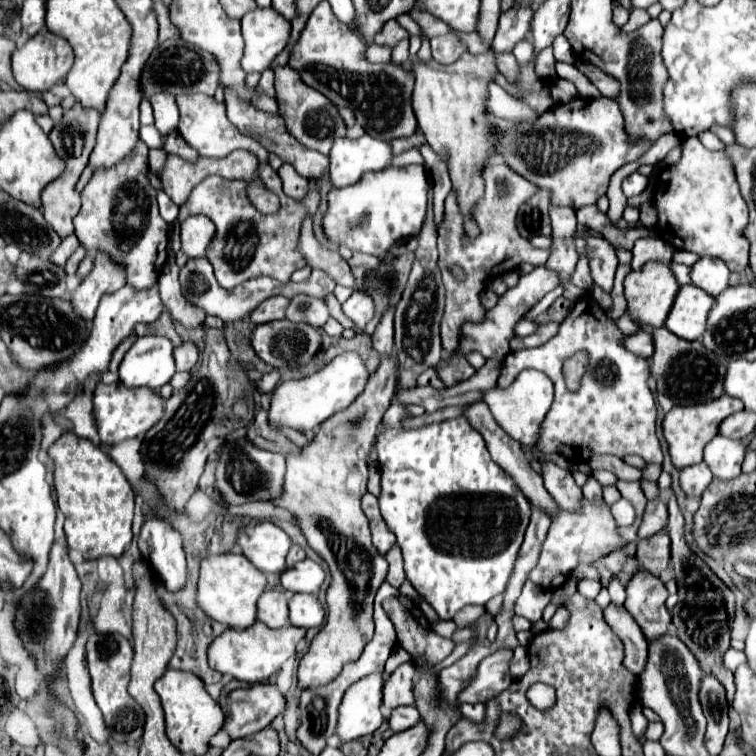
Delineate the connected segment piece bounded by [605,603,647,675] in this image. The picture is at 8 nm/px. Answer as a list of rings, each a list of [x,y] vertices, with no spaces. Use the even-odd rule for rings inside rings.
[[[615,603],[607,607],[605,621],[625,645],[625,659],[623,659],[625,669],[631,671],[633,675],[639,675],[647,661],[647,639],[641,627],[635,623],[633,615],[625,607],[619,607]]]

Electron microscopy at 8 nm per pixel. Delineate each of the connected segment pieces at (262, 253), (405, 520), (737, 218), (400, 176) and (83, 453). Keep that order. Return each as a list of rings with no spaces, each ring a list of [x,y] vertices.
[[[259,165],[259,175],[265,185],[281,199],[281,209],[273,215],[263,215],[249,203],[245,183],[241,181],[229,181],[211,175],[197,185],[197,213],[207,215],[217,227],[217,233],[207,247],[207,259],[215,267],[217,283],[225,289],[233,289],[247,279],[263,275],[285,283],[291,279],[291,273],[295,269],[305,267],[305,259],[297,253],[297,239],[303,217],[313,217],[319,207],[319,191],[311,187],[309,195],[303,201],[295,201],[283,193],[281,179],[275,169],[269,165]]]
[[[393,399],[391,405],[389,405],[389,409],[383,415],[383,427],[381,427],[381,433],[377,437],[377,453],[379,453],[379,469],[381,469],[381,495],[379,495],[381,515],[383,515],[385,523],[389,525],[389,529],[397,537],[397,545],[403,551],[405,573],[407,573],[407,579],[411,581],[411,585],[415,587],[415,591],[435,609],[435,613],[439,615],[439,619],[453,619],[455,613],[461,611],[465,605],[485,605],[491,597],[495,597],[495,595],[499,595],[499,593],[505,591],[507,581],[509,581],[509,575],[511,575],[511,571],[515,567],[515,559],[517,559],[519,547],[523,543],[523,533],[525,533],[525,529],[529,525],[531,503],[521,493],[521,489],[517,487],[517,483],[513,481],[513,477],[509,473],[505,473],[491,459],[481,433],[475,431],[465,417],[455,417],[455,419],[447,419],[447,421],[441,421],[441,423],[429,423],[425,427],[407,429],[405,431],[401,427],[401,419],[405,415],[407,415],[405,407],[401,403],[397,403],[397,399]]]
[[[697,137],[685,139],[683,157],[679,163],[663,170],[661,184],[657,187],[653,201],[657,207],[656,234],[677,250],[691,251],[695,255],[723,259],[729,271],[745,271],[749,265],[749,241],[743,237],[749,211],[747,203],[739,193],[733,163],[725,151],[707,151]]]
[[[407,165],[407,167],[385,167],[381,171],[367,171],[359,183],[353,183],[345,189],[331,189],[327,195],[327,213],[323,217],[323,233],[329,243],[343,245],[353,253],[369,253],[375,257],[383,257],[391,245],[397,241],[417,235],[423,225],[427,213],[427,189],[429,179],[423,165]]]
[[[65,431],[51,447],[49,457],[53,461],[53,487],[57,491],[57,505],[65,515],[65,535],[71,549],[83,553],[85,559],[99,559],[103,555],[121,557],[123,549],[131,543],[131,523],[135,515],[135,493],[119,469],[119,465],[93,441],[77,437],[73,431]]]

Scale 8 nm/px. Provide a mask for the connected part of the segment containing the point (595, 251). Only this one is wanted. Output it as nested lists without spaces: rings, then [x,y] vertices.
[[[587,235],[585,237],[585,257],[589,261],[593,281],[603,289],[611,291],[613,275],[619,265],[615,247],[609,245],[601,235]]]

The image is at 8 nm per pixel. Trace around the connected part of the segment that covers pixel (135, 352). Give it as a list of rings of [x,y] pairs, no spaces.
[[[147,335],[139,337],[135,345],[125,353],[121,365],[119,365],[119,379],[127,387],[151,387],[159,389],[161,385],[169,383],[175,373],[175,361],[173,361],[173,345],[167,337],[157,337],[157,335]]]

